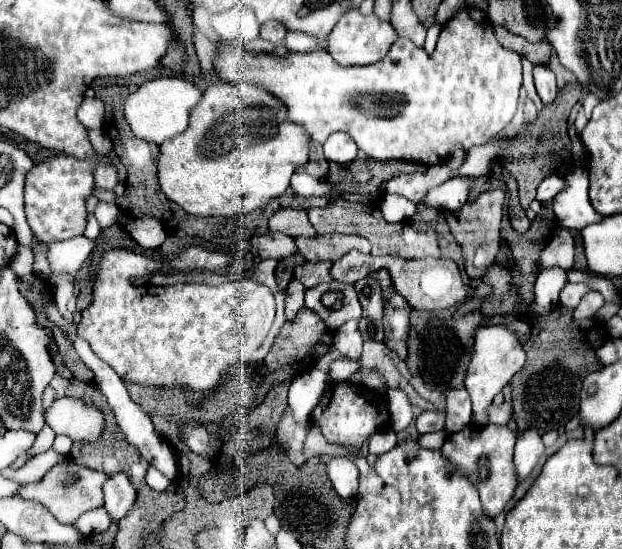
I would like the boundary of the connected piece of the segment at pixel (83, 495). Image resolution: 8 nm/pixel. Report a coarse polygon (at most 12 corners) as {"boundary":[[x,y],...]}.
{"boundary":[[58,464],[18,496],[74,524],[104,504],[104,472]]}

